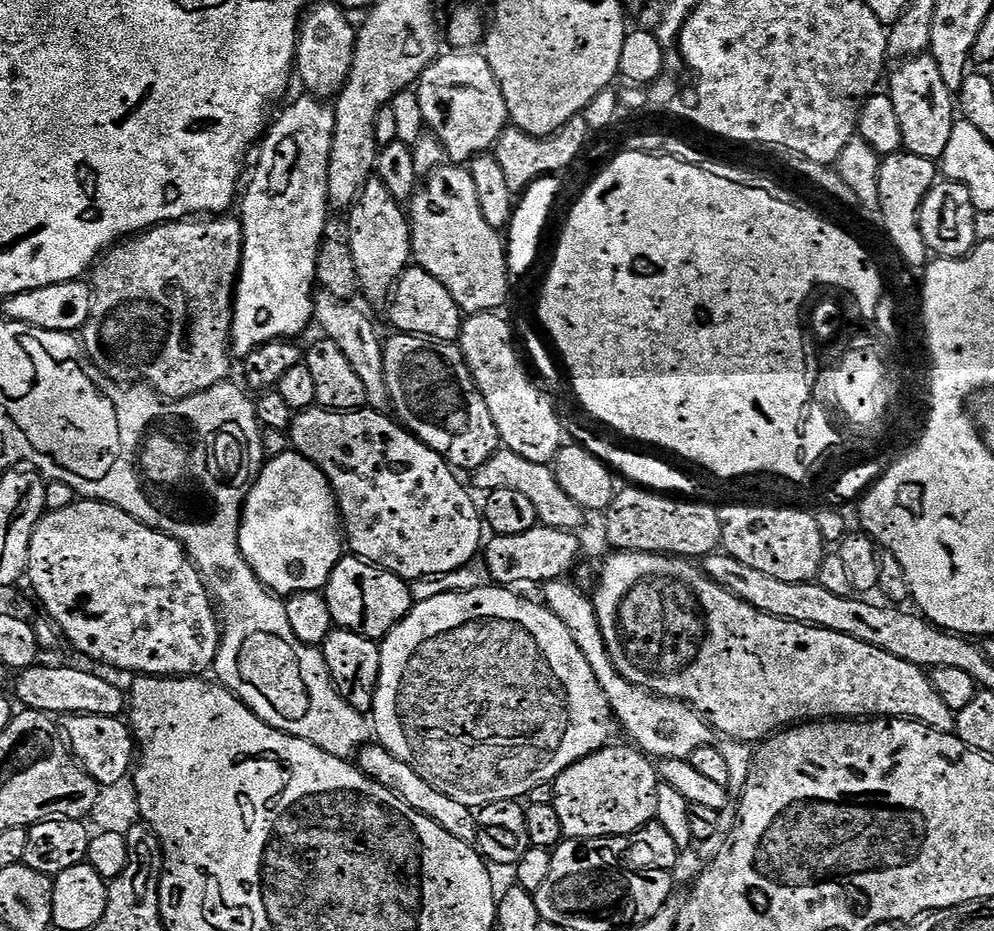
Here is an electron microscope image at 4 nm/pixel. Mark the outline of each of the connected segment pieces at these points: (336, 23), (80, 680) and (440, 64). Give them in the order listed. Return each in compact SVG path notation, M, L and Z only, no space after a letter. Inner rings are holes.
M339 3L316 4L305 11L296 42L295 75L304 83L307 95L325 102L339 96L352 69L356 49L357 25L348 21L349 13Z
M33 666L19 673L15 699L21 700L30 712L46 712L57 717L101 716L120 718L126 712L126 692L112 680L96 672L83 672L80 668L40 668ZM57 712L57 713L56 713ZM124 712L124 713L123 713Z
M445 51L422 73L414 91L418 98L418 106L422 108L422 118L427 131L436 135L437 142L444 147L444 152L448 155L447 159L457 166L467 165L469 163L467 160L472 160L483 152L491 153L504 129L509 127L506 98L502 98L498 78L494 78L494 70L483 51Z

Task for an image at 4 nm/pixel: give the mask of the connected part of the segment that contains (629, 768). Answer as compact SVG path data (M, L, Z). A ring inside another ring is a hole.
M605 746L568 767L554 781L554 803L562 818L565 837L593 840L599 836L628 838L646 822L656 819L658 772L643 751Z

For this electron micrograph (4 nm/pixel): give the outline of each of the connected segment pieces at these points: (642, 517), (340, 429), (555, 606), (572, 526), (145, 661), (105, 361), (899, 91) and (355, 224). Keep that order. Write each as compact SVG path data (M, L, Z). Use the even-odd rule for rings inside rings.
M640 486L621 487L606 509L604 532L613 545L621 552L653 552L688 556L684 558L705 558L721 547L720 514L711 503L675 504L663 500L663 495L645 490ZM608 516L608 517L607 517ZM668 516L672 516L668 520Z
M319 406L299 413L290 429L291 447L316 464L332 482L336 507L342 517L342 532L351 555L385 568L409 582L446 576L469 567L482 548L482 512L472 496L460 485L455 471L443 456L427 448L418 437L391 415L371 410L333 412Z
M559 580L549 581L545 585L545 605L556 616L562 618L572 637L578 642L612 706L612 715L619 725L621 722L629 734L637 740L635 743L654 758L660 756L659 758L667 760L688 760L694 754L694 750L709 747L713 743L714 729L691 704L683 700L672 700L669 696L658 696L647 687L639 688L623 676L625 673L621 669L615 667L600 635L593 601L566 583L568 582Z
M507 450L495 452L490 459L478 469L475 469L476 484L484 494L501 488L502 490L519 490L534 502L538 510L538 521L543 527L562 530L563 532L576 532L584 524L586 509L578 506L566 490L558 482L555 471L547 464L530 462L530 458L522 458L522 454L514 454Z
M87 498L77 499L75 504L66 506L66 510L48 512L42 517L30 542L30 562L26 573L27 583L32 583L40 604L49 621L58 629L59 635L64 636L72 643L76 652L97 660L100 664L109 664L112 668L121 668L124 672L132 672L136 676L158 676L161 678L196 678L204 671L211 669L216 663L216 655L220 649L222 635L222 620L218 615L214 597L206 583L196 562L188 556L188 551L179 544L175 538L167 532L160 532L157 528L151 528L143 524L138 518L126 514L113 504L103 504L101 500Z
M220 214L215 218L189 218L170 224L158 224L155 228L139 233L123 242L117 243L95 265L96 277L90 280L94 289L92 316L85 322L82 329L84 348L88 356L112 380L128 380L124 382L143 382L155 392L169 400L181 400L199 392L205 392L210 386L223 384L229 379L228 371L234 363L230 355L232 339L232 302L236 290L236 282L240 275L240 255L244 249L244 225L235 215Z
M930 54L913 56L892 76L892 105L900 127L900 139L907 151L936 162L943 157L946 142L954 123L954 94L942 82L942 74L936 69L936 59Z
M373 178L364 185L360 199L352 205L352 217L347 217L348 233L352 235L354 266L360 279L359 291L362 296L364 292L368 300L387 301L396 287L396 281L404 275L413 259L412 226L405 209L403 212L400 208L403 207L393 200L382 181Z

